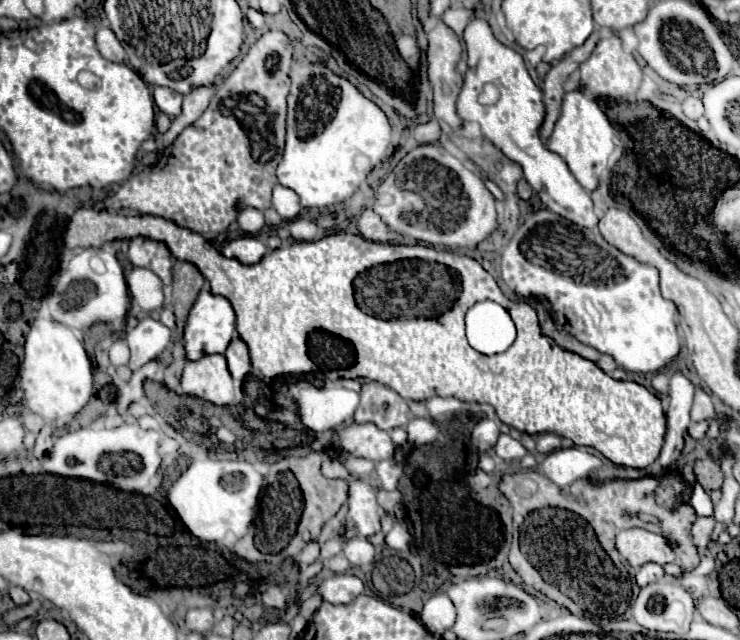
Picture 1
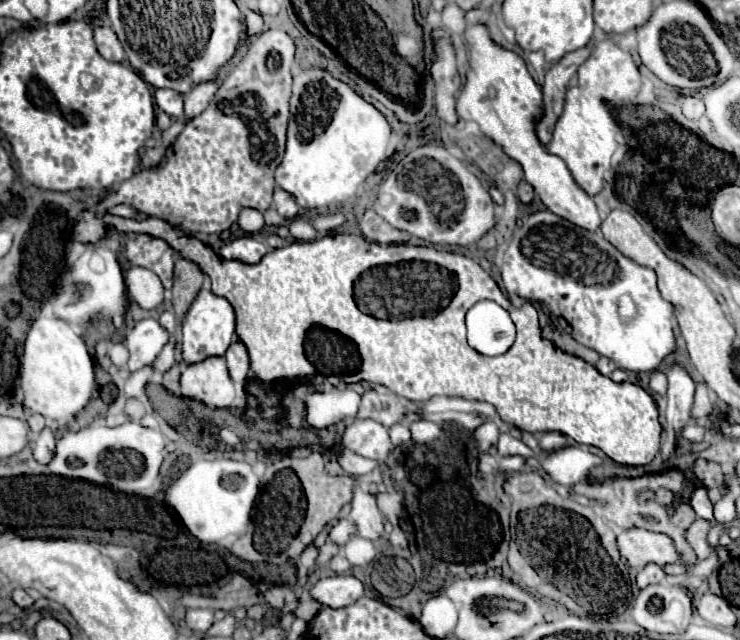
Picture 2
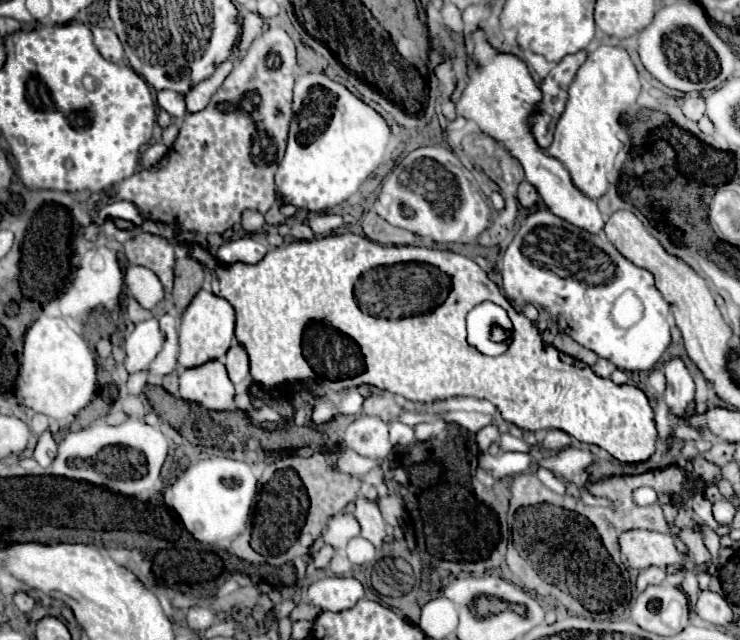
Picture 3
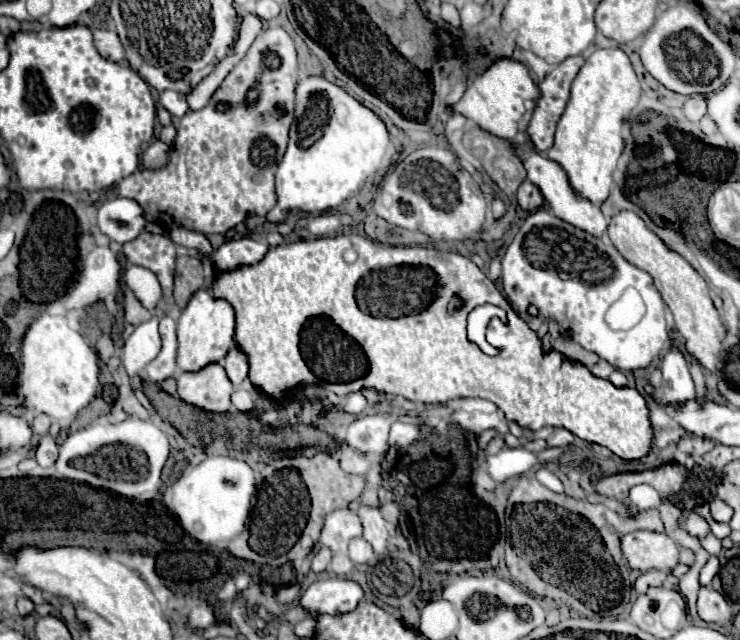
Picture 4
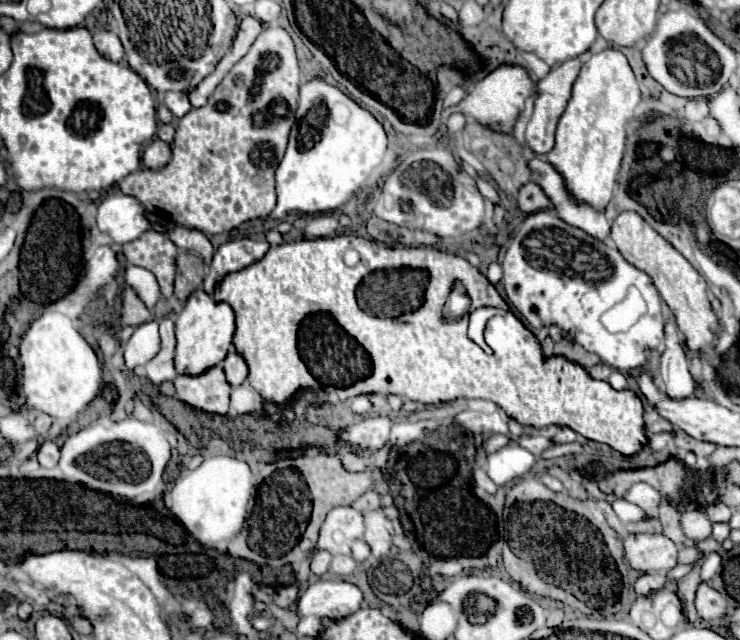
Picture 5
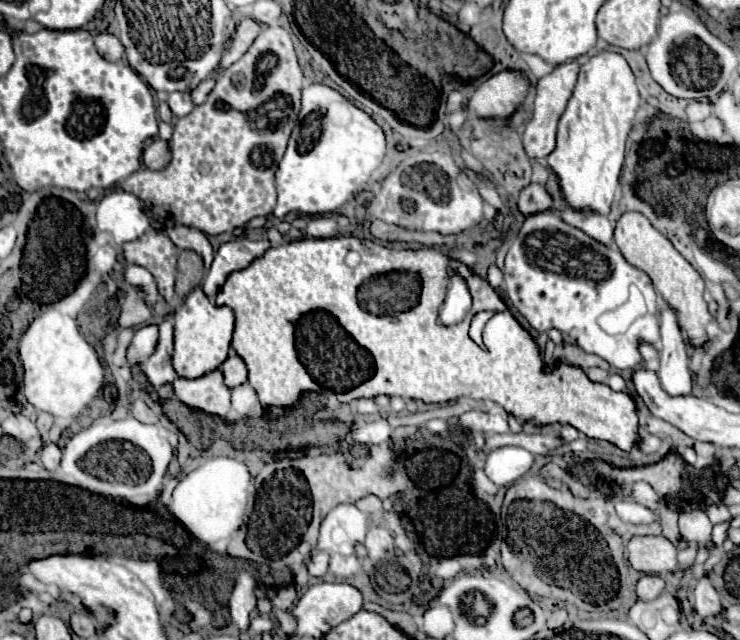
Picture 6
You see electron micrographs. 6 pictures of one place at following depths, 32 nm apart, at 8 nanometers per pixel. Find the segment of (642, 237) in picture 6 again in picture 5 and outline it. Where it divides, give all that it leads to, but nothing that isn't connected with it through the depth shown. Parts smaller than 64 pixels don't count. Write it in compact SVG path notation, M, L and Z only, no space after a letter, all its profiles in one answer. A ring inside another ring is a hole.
M622 212L614 220L614 224L612 224L612 240L618 246L620 254L630 264L634 264L636 268L644 270L652 278L652 282L654 282L656 290L660 292L662 300L672 310L680 332L686 336L686 346L690 350L698 352L700 356L706 356L708 350L712 348L712 340L714 340L714 334L710 332L710 328L718 326L718 318L712 312L710 302L706 298L706 282L704 282L704 278L694 270L694 266L664 236L660 236L636 212Z

